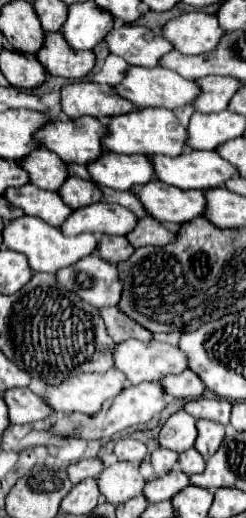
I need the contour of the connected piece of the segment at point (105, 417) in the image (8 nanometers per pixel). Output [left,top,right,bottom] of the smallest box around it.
[53,382,167,440]

